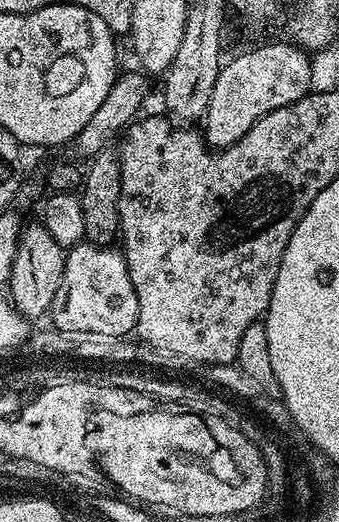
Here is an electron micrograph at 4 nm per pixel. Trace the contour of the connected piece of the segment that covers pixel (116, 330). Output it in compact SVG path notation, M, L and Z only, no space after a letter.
M91 243L71 246L64 259L62 283L50 310L53 326L62 331L92 331L127 338L138 319L138 295L126 267L123 252L116 247Z

